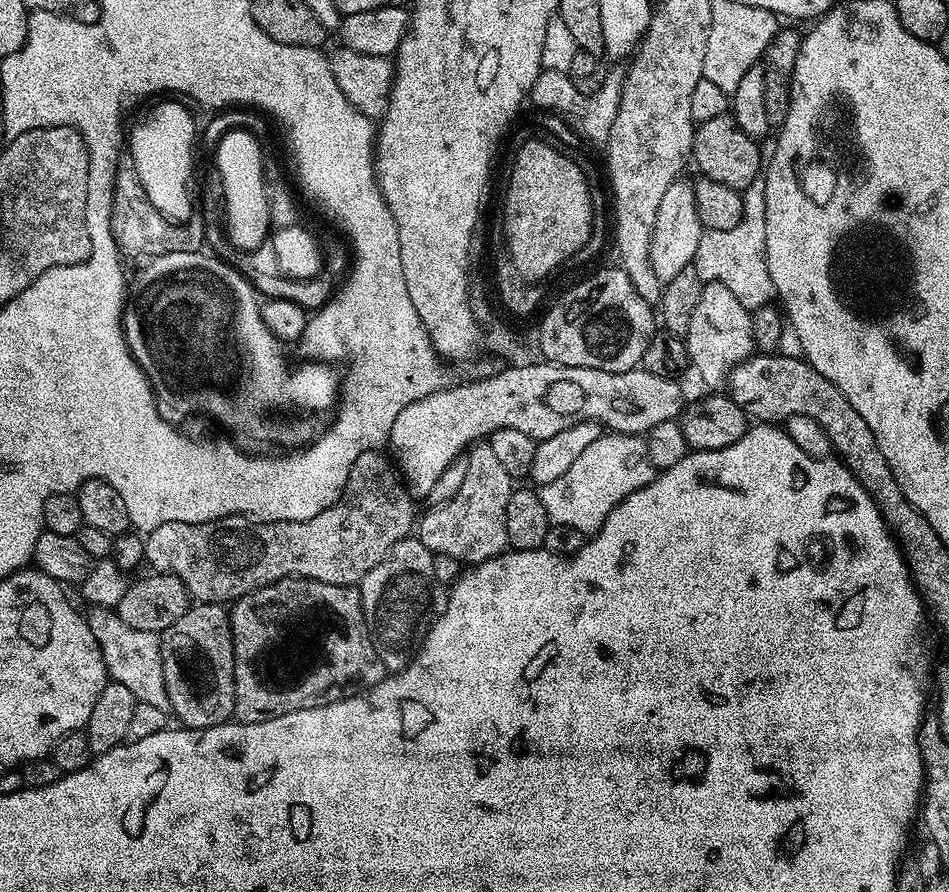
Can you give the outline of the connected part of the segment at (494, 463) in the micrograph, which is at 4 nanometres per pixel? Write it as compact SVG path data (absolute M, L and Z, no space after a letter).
M487 442L473 444L466 453L468 468L466 478L462 481L462 487L458 494L450 498L444 504L429 507L428 513L421 515L418 520L418 538L422 546L426 546L437 557L445 556L448 560L457 560L463 566L481 564L490 558L502 555L508 548L506 538L506 502L510 502L510 494L514 491L514 478L506 474L500 459L495 456L494 450L490 450Z

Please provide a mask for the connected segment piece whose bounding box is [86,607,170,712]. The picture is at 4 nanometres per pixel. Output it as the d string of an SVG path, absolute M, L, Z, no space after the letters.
M89 607L87 611L88 625L98 642L109 677L115 683L126 686L126 690L134 694L137 702L146 706L158 706L158 710L168 712L170 698L166 694L166 678L162 674L160 636L154 632L143 632L126 626L126 622L122 622L119 614L111 608Z

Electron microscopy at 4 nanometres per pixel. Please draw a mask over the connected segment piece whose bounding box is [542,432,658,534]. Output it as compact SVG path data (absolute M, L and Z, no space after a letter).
M617 432L601 434L598 442L590 442L574 466L562 478L542 488L546 514L552 524L572 526L585 534L594 534L606 522L610 510L618 506L634 490L658 475L648 457L648 441L643 435Z

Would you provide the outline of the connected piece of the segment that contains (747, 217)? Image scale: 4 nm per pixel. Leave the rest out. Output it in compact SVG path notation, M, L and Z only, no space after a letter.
M763 175L756 176L754 182L750 182L750 186L743 189L742 220L738 222L738 226L733 226L731 230L705 230L698 242L694 266L701 281L722 282L722 286L731 290L734 298L738 298L738 302L742 302L742 306L750 310L772 304L777 299L776 287L766 266L766 182Z

